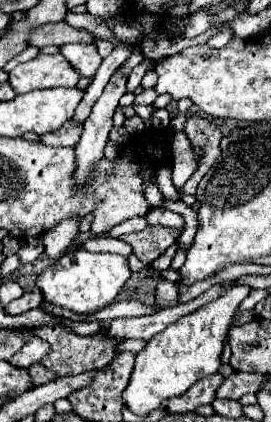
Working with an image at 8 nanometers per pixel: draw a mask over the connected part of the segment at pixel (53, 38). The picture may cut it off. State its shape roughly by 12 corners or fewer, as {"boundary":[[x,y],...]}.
{"boundary":[[65,22],[43,24],[29,36],[29,46],[89,44],[97,40]]}

